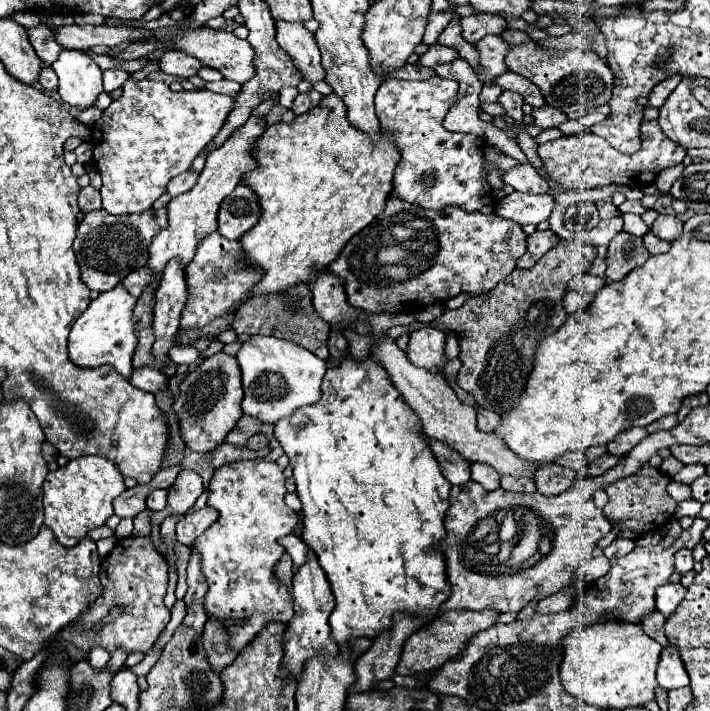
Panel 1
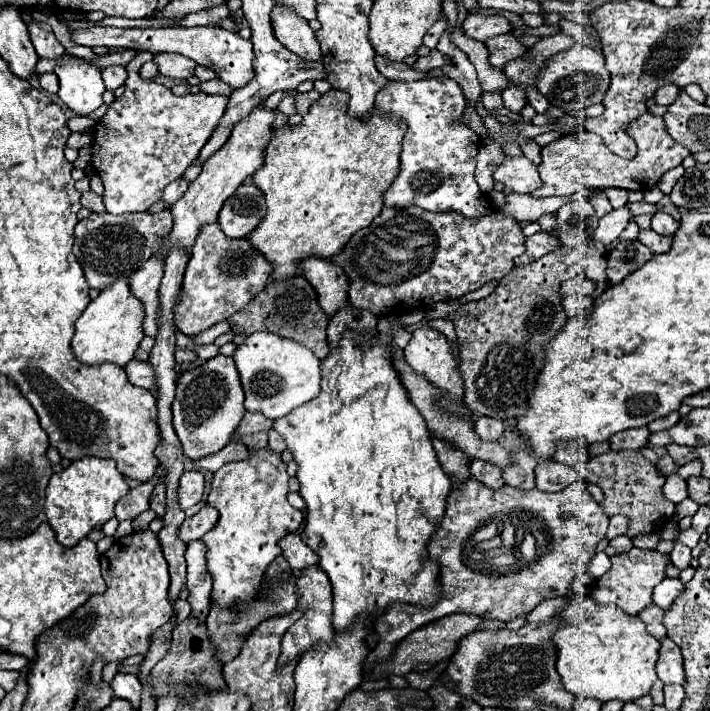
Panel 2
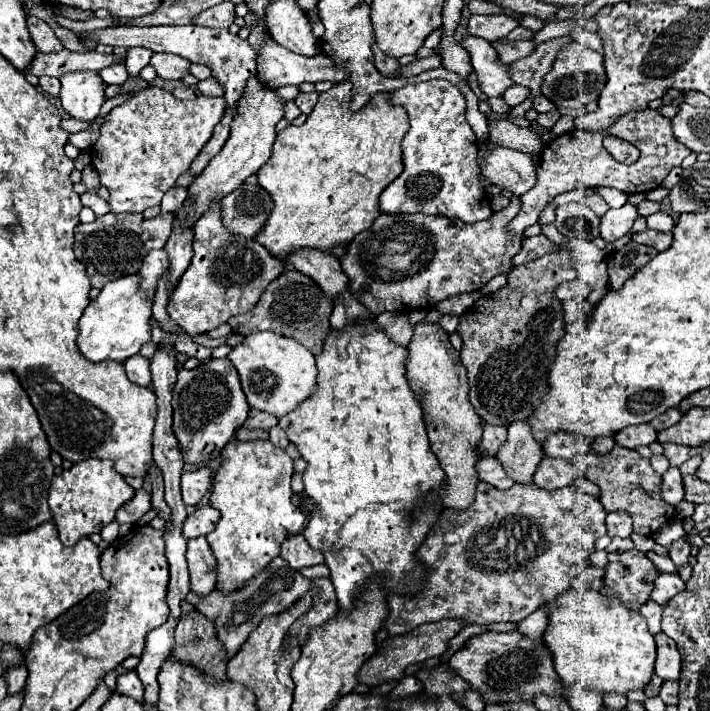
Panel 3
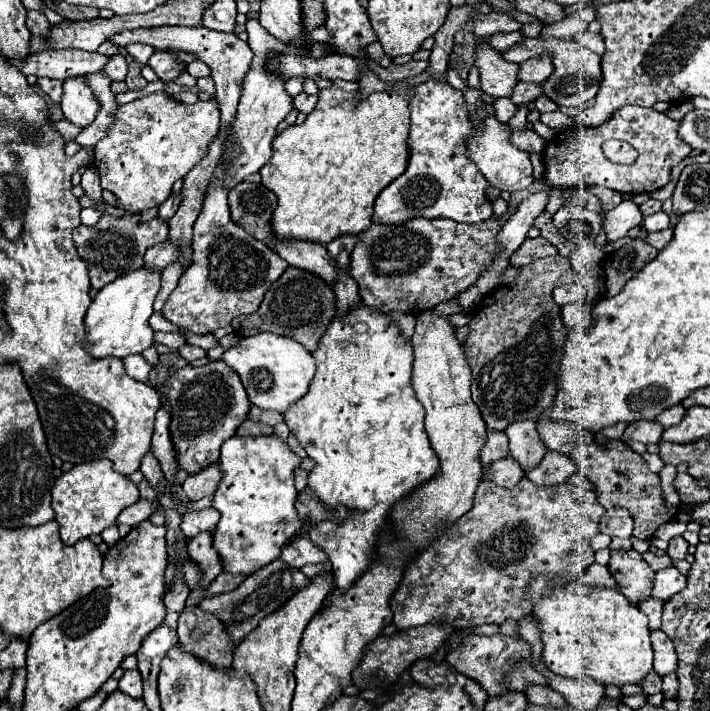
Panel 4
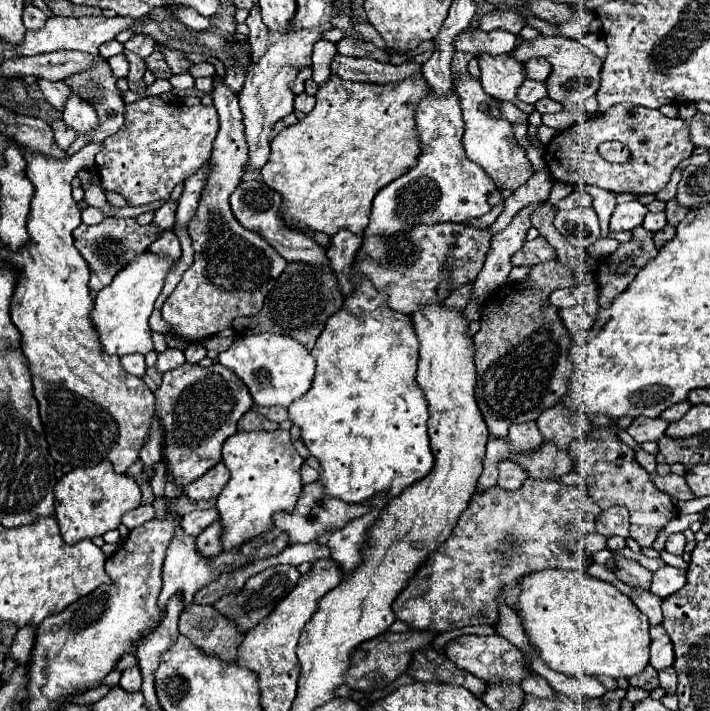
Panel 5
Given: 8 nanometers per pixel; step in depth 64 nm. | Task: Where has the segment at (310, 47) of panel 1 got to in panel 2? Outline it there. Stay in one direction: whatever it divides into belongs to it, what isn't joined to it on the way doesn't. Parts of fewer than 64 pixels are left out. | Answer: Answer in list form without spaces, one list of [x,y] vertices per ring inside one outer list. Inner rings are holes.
[[[276,4],[272,8],[272,30],[282,46],[298,54],[304,60],[320,60],[320,44],[314,36],[314,30],[308,26],[308,20],[300,18],[292,8]]]

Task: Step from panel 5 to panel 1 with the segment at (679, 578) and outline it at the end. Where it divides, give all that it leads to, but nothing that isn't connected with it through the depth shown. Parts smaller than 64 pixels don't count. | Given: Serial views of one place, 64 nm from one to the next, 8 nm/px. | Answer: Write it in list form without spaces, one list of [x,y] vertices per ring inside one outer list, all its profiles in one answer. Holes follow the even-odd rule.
[[[664,584],[660,588],[656,588],[656,608],[664,614],[664,616],[670,616],[676,606],[680,604],[680,600],[684,598],[686,594],[686,588],[682,584]]]

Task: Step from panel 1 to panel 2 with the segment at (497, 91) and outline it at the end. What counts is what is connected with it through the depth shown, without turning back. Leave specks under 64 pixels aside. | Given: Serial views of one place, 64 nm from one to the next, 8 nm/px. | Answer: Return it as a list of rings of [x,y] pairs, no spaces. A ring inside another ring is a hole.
[[[486,92],[482,94],[482,104],[486,110],[500,110],[504,104],[502,104],[502,98],[500,98],[500,92]]]

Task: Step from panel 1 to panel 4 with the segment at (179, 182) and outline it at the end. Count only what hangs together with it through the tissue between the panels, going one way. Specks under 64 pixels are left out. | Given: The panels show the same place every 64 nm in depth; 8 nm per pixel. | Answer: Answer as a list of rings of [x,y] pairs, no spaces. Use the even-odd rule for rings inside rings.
[[[172,194],[164,204],[160,204],[160,206],[158,206],[158,218],[162,218],[162,220],[166,220],[166,222],[168,222],[168,220],[174,216],[174,212],[176,212],[176,208],[178,208],[180,200],[182,200],[182,196],[180,196],[180,194]]]

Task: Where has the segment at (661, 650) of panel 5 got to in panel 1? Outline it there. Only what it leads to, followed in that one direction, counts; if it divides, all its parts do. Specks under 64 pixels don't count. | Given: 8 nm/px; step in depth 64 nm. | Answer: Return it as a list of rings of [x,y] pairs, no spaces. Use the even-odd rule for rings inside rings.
[[[668,644],[662,654],[660,654],[660,662],[658,662],[658,684],[666,690],[672,688],[684,688],[690,684],[690,678],[686,674],[686,668],[682,664],[680,654],[676,652],[676,648],[672,644]]]

